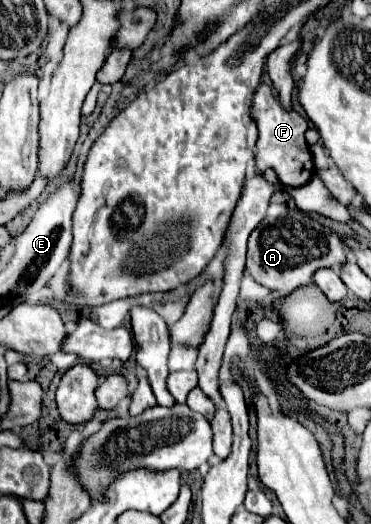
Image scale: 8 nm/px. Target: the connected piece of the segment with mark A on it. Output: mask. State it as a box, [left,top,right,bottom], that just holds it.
[247,211,345,297]

